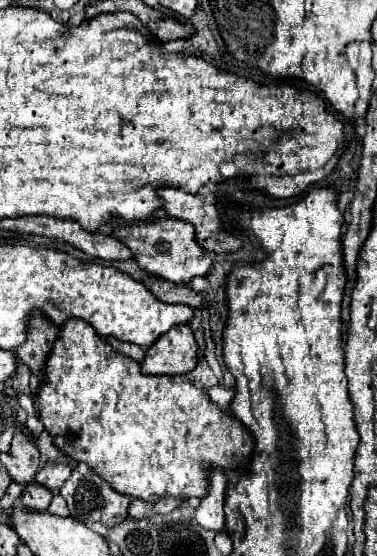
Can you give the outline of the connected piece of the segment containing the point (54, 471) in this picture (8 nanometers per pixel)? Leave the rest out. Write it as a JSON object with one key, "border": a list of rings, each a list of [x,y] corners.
{"border":[[[48,463],[48,465],[44,465],[38,473],[36,473],[36,477],[34,477],[34,481],[38,483],[38,485],[42,485],[42,487],[46,487],[46,489],[60,489],[62,485],[64,485],[64,481],[70,477],[70,467],[66,467],[66,465],[58,465],[58,463]]]}

